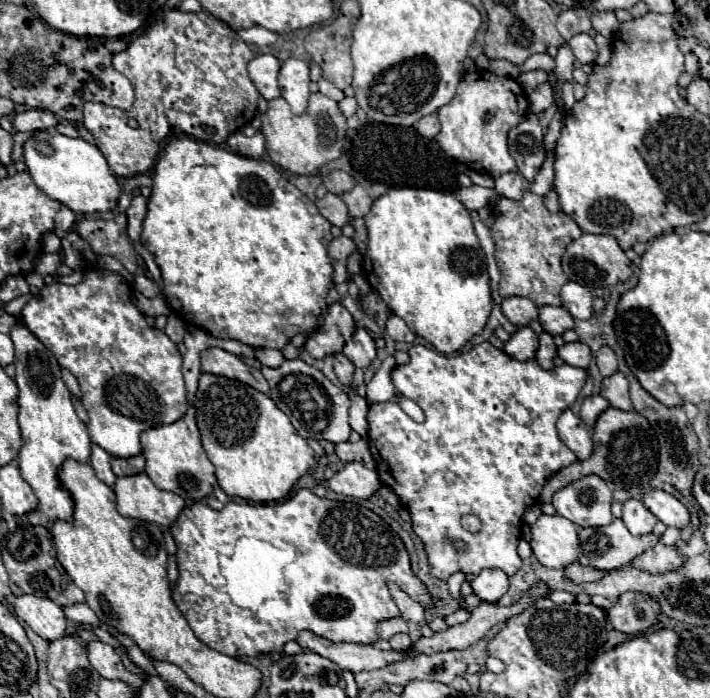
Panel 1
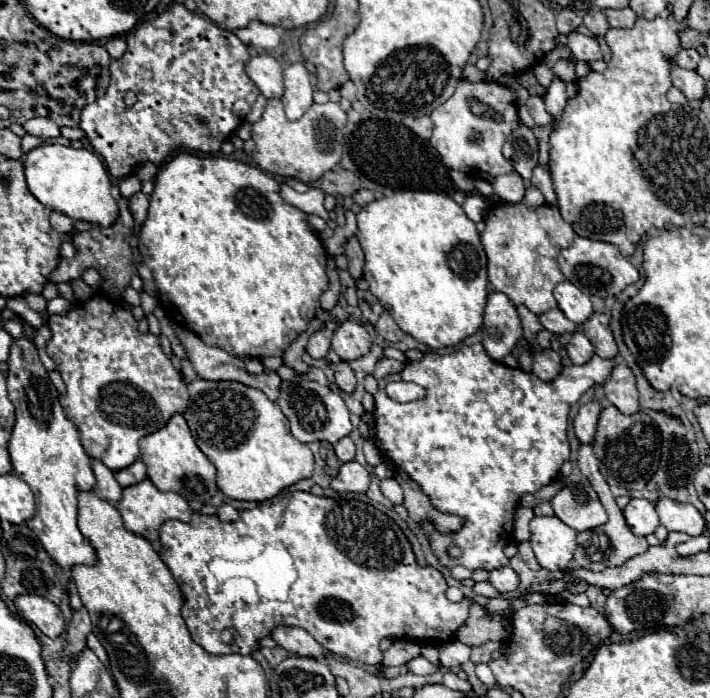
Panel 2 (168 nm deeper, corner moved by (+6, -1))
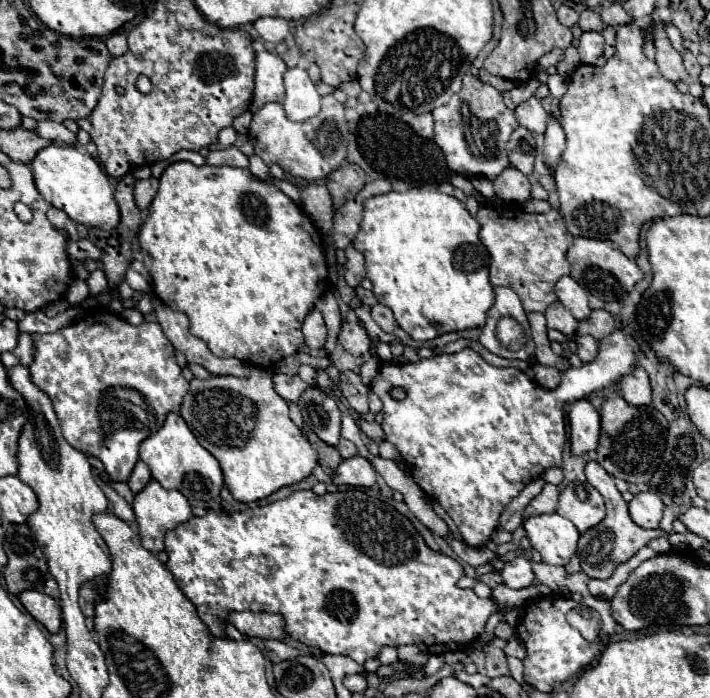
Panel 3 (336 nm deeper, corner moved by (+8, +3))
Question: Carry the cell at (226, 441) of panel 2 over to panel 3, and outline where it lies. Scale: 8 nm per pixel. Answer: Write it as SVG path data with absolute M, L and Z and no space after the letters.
M254 368L248 378L194 378L184 396L180 416L198 442L220 462L224 484L240 502L256 502L282 486L296 484L310 476L318 464L316 450L290 420L286 400L274 392L270 368Z

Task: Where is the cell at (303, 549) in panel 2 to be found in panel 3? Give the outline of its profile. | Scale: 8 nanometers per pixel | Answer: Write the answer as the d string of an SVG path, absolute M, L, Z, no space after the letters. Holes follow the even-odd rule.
M300 490L284 500L278 500L268 506L254 508L254 510L246 510L246 512L226 514L222 510L208 510L206 516L202 516L202 518L192 516L188 522L182 522L180 526L172 528L166 534L164 544L166 544L166 554L168 554L166 568L174 574L178 588L196 606L198 616L204 620L204 624L208 626L208 630L214 636L226 636L222 620L228 620L228 614L234 610L248 608L252 612L282 614L286 618L286 632L292 640L306 644L310 648L318 648L326 654L344 654L344 656L350 656L354 662L364 664L368 658L378 658L382 646L398 648L402 644L414 644L426 654L444 654L450 650L464 650L472 644L474 638L478 638L484 632L484 626L486 626L490 614L494 614L494 610L496 610L496 604L492 602L492 598L480 598L470 588L458 588L458 580L460 580L460 576L464 576L464 568L454 558L450 558L442 552L430 550L426 546L424 538L420 536L420 532L416 532L416 528L404 514L400 514L394 506L382 502L380 498L368 496L364 490L346 490L346 492L324 494L324 496L318 496L312 490ZM255 562L260 562L258 570L255 570ZM252 586L254 586L254 590L252 590Z

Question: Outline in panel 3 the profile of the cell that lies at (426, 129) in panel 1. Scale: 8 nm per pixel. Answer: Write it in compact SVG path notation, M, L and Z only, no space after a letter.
M422 114L422 116L414 116L410 126L416 130L416 134L424 136L424 138L432 138L434 136L434 120L432 114Z

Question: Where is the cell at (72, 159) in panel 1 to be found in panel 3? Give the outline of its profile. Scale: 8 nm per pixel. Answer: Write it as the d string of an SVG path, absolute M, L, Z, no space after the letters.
M50 144L36 154L36 158L32 160L32 170L40 194L52 206L64 210L74 222L100 230L112 230L118 226L120 212L108 176L104 174L102 166L82 148Z

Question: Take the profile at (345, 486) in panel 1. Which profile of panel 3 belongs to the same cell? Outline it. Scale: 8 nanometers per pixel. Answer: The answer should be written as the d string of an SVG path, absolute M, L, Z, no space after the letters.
M352 456L348 460L342 460L334 472L334 484L366 488L372 486L374 482L376 482L376 472L372 470L370 462L362 456Z

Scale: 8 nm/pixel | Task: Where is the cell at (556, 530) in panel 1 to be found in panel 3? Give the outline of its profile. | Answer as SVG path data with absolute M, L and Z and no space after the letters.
M540 514L524 522L526 534L534 550L540 552L544 564L564 566L576 552L580 532L560 514Z

